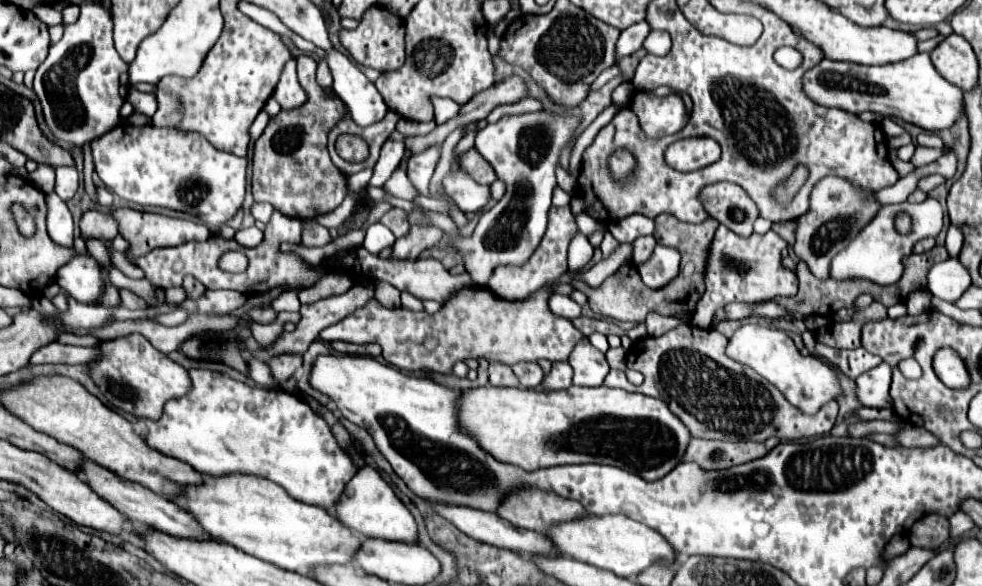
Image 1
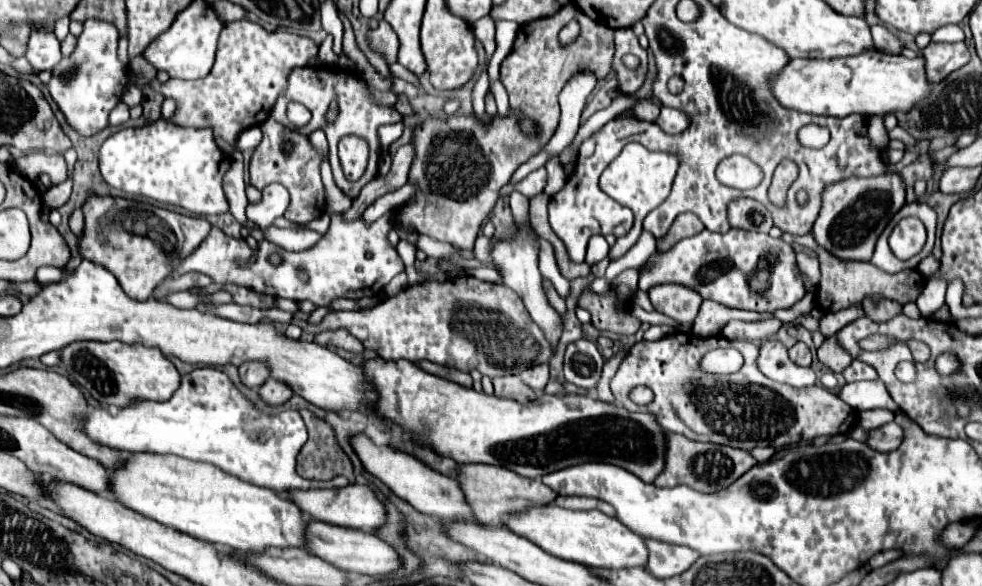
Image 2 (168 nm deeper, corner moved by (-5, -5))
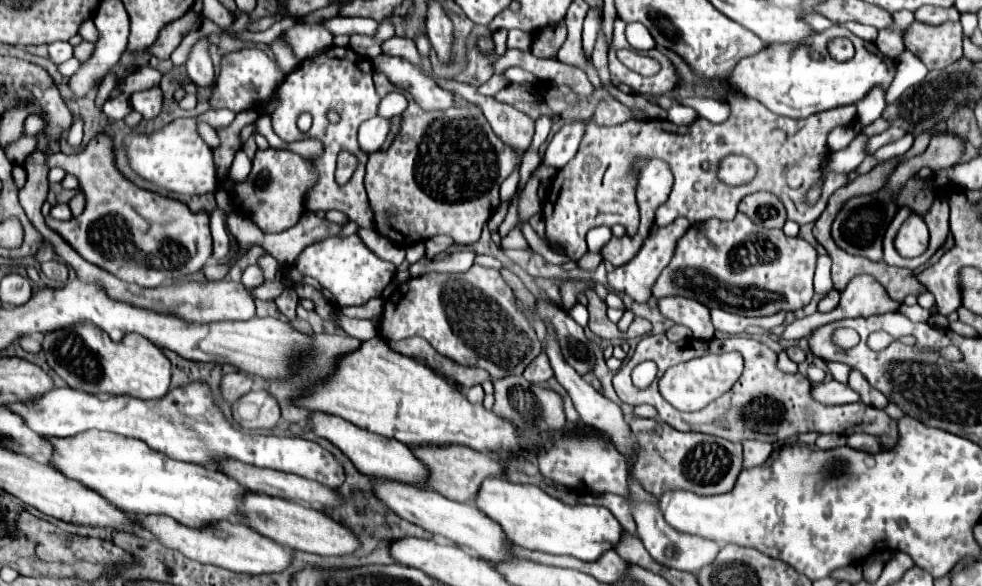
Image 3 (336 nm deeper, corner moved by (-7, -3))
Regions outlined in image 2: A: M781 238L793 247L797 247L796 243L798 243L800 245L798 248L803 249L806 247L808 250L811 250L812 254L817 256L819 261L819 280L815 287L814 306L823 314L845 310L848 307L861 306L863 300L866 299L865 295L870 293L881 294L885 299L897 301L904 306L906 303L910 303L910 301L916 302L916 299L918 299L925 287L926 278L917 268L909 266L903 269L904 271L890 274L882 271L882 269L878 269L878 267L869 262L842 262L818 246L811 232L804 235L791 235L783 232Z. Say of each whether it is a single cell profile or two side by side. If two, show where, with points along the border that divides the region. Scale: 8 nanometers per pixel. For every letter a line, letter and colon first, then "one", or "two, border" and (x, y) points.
A: one

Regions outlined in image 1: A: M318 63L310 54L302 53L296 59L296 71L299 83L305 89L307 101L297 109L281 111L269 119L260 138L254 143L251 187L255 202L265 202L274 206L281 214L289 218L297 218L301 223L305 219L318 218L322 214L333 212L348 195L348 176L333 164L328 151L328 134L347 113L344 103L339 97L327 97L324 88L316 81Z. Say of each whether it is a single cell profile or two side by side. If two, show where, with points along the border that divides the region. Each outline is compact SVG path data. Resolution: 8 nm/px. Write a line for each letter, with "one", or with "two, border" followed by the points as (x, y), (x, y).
A: one

